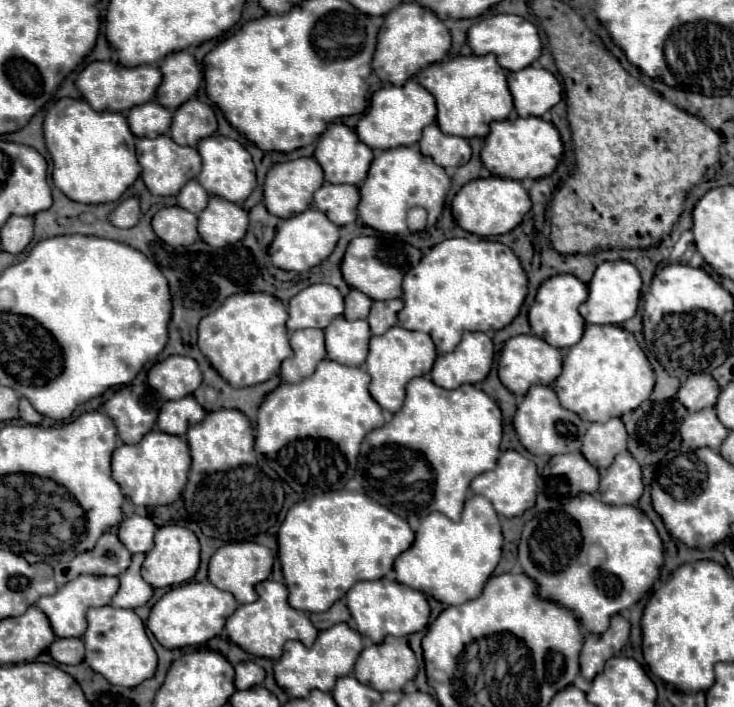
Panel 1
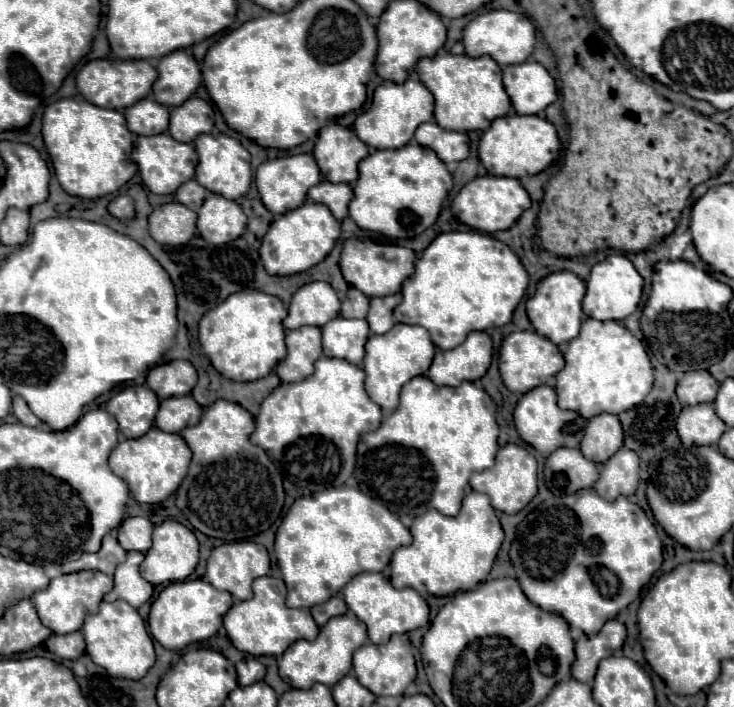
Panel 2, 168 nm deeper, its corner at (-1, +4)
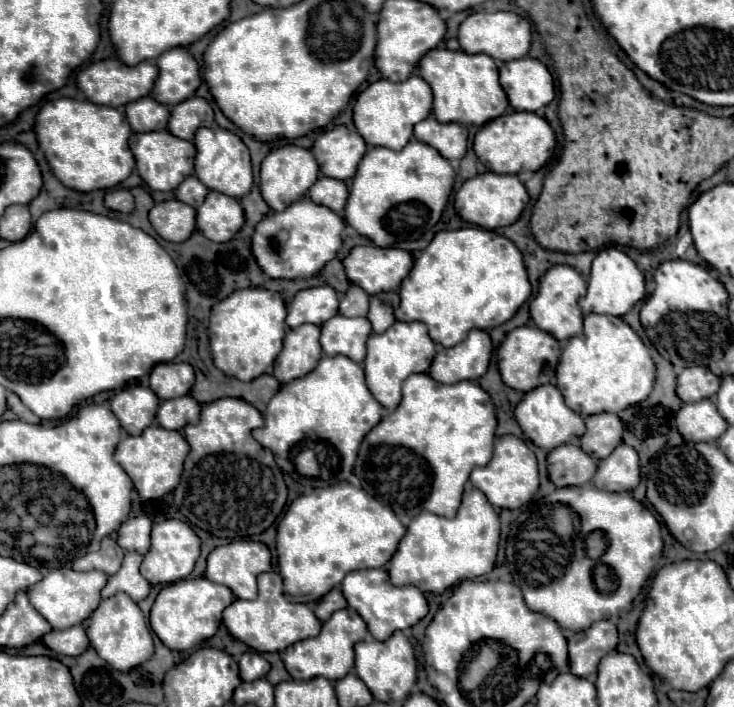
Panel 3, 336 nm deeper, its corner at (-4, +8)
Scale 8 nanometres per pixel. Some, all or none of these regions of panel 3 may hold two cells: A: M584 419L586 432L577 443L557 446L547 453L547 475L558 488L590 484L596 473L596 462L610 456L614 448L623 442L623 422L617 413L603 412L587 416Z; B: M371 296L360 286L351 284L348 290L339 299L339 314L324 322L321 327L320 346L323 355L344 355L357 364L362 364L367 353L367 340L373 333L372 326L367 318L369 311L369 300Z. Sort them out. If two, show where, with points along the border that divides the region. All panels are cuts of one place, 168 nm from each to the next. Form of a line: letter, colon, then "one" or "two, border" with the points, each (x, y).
A: two, border (577, 442), (586, 453), (596, 461)
B: two, border (339, 313), (347, 316), (366, 317)

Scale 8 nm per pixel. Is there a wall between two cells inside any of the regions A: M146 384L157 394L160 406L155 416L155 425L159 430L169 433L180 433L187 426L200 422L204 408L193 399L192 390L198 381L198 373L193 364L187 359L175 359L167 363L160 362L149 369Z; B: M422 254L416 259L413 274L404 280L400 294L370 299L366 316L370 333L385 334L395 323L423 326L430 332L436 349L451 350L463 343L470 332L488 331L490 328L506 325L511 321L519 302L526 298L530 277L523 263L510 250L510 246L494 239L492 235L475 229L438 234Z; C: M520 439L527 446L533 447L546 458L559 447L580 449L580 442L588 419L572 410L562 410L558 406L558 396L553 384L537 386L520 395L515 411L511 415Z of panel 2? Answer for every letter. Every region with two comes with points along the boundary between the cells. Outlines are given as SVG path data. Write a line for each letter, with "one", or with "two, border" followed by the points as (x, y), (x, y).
A: two, border (191, 395), (172, 396), (160, 401)
B: two, border (400, 294), (401, 300), (392, 312), (396, 322)
C: one

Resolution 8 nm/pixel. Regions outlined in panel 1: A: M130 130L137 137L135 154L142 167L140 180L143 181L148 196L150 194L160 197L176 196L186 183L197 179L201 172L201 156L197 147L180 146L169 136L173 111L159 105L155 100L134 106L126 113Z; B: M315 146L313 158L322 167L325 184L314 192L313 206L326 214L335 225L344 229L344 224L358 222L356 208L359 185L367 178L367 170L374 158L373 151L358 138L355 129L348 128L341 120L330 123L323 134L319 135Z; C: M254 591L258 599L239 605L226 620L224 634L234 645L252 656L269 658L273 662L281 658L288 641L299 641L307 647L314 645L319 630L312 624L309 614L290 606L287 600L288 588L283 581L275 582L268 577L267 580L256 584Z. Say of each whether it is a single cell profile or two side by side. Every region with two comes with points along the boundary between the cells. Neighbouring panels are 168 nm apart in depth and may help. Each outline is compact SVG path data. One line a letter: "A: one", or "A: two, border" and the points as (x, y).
A: two, border (168, 135), (142, 136), (137, 139)
B: two, border (325, 182), (349, 183), (358, 187)
C: one

